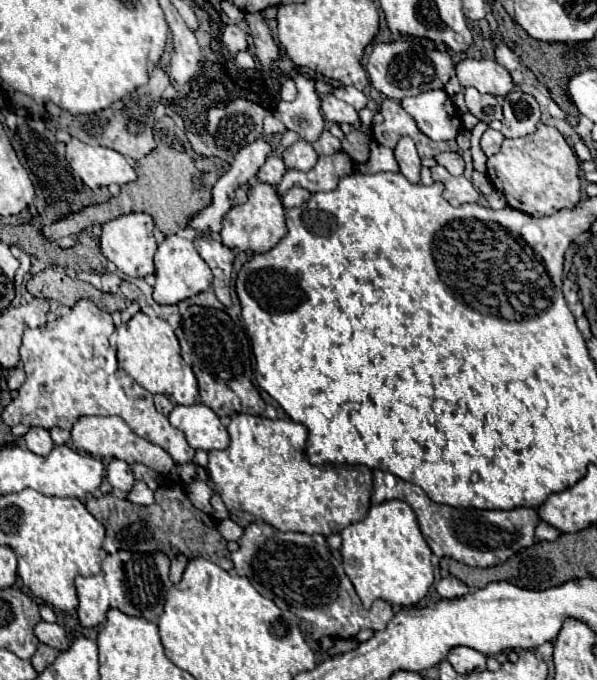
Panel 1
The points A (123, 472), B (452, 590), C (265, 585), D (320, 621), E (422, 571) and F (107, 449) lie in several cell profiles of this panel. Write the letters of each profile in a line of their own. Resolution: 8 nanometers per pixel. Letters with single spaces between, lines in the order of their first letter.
A
B
C D
E
F

